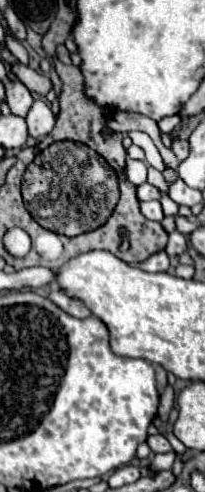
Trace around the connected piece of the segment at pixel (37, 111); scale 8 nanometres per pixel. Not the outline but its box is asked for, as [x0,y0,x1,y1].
[26,100,56,140]

